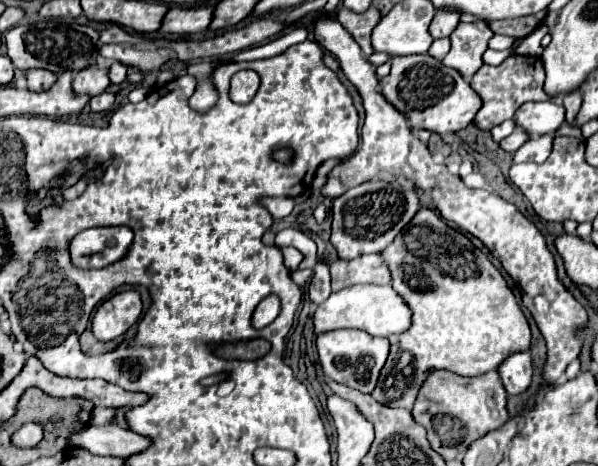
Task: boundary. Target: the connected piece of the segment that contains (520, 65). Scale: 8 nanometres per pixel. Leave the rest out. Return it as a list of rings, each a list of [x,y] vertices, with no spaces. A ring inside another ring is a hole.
[[[510,56],[500,66],[482,66],[474,78],[472,88],[482,98],[482,108],[474,118],[474,124],[478,124],[482,130],[492,130],[494,126],[502,124],[504,120],[512,120],[518,112],[518,106],[524,102],[538,102],[538,100],[550,100],[550,96],[544,92],[544,66],[538,56]]]

